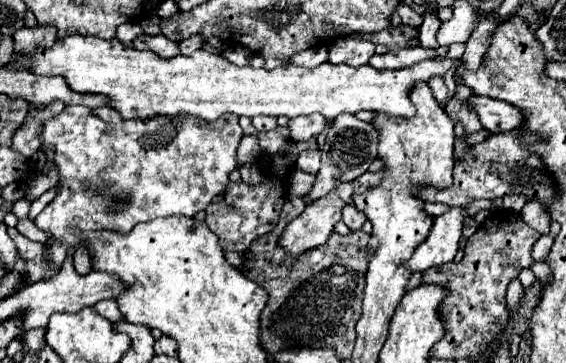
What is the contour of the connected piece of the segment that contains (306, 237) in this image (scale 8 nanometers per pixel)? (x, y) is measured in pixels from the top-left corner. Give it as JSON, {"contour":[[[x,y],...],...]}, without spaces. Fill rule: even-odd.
{"contour":[[[368,171],[368,173],[360,175],[356,181],[338,185],[338,187],[332,189],[328,195],[324,195],[324,197],[320,197],[320,199],[308,203],[306,209],[282,231],[282,235],[280,235],[280,247],[282,247],[288,255],[296,257],[296,255],[300,255],[300,253],[304,253],[304,251],[308,251],[308,249],[314,249],[314,247],[324,245],[324,243],[328,241],[332,229],[334,229],[334,223],[338,223],[338,221],[342,219],[342,207],[348,205],[348,203],[352,203],[354,193],[356,193],[356,195],[358,195],[358,193],[364,193],[366,189],[378,185],[380,179],[382,179],[382,171],[378,171],[378,173],[370,173],[370,171]]]}

